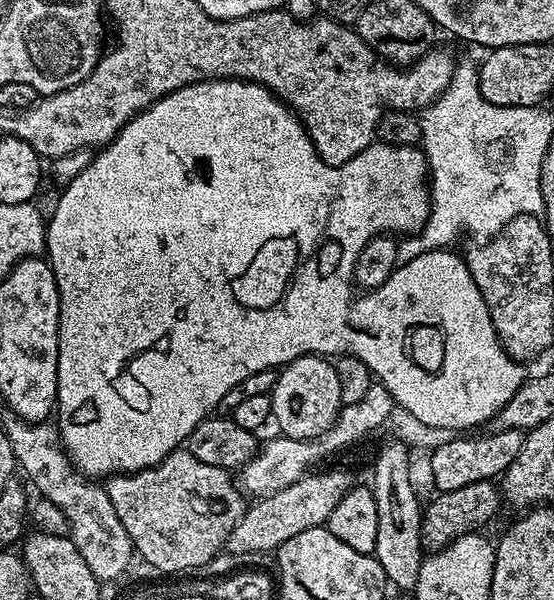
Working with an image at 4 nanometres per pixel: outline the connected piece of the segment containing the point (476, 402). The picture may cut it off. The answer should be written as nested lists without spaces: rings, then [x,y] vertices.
[[[203,80],[197,84],[186,86],[182,90],[176,90],[164,96],[158,102],[154,102],[145,112],[139,112],[123,130],[112,139],[109,144],[103,145],[89,159],[89,162],[82,171],[67,181],[63,185],[64,193],[60,196],[60,201],[56,204],[52,216],[47,221],[48,242],[46,245],[46,259],[52,266],[52,273],[58,286],[60,295],[60,341],[58,342],[58,390],[56,391],[56,406],[54,409],[55,419],[58,421],[60,429],[60,441],[64,443],[64,450],[68,454],[69,460],[75,466],[77,472],[88,478],[107,478],[109,476],[119,476],[129,472],[141,472],[147,468],[152,468],[170,455],[177,451],[187,441],[191,432],[198,425],[217,411],[217,404],[238,382],[244,378],[249,378],[252,374],[268,369],[279,370],[291,360],[296,360],[299,356],[322,356],[325,358],[339,358],[345,354],[361,360],[367,367],[369,373],[386,388],[393,398],[395,406],[404,407],[409,417],[413,421],[425,424],[428,428],[464,428],[460,430],[474,430],[478,424],[484,425],[496,416],[498,410],[502,408],[514,396],[516,391],[524,385],[526,379],[525,365],[519,360],[513,360],[501,346],[500,340],[494,330],[494,322],[490,318],[490,310],[482,298],[482,290],[474,282],[474,278],[468,269],[468,261],[463,255],[455,256],[452,250],[437,250],[434,252],[423,252],[418,258],[410,262],[399,265],[390,278],[381,288],[365,291],[364,296],[356,296],[352,300],[352,288],[354,289],[354,273],[356,270],[356,259],[361,250],[370,242],[370,238],[377,234],[415,234],[424,228],[428,220],[428,210],[430,207],[430,173],[428,171],[428,159],[424,157],[423,151],[419,147],[407,144],[398,146],[397,144],[381,144],[373,142],[369,148],[362,150],[350,162],[346,162],[342,167],[335,168],[324,161],[316,152],[316,147],[312,144],[312,139],[308,137],[308,131],[304,128],[300,117],[292,111],[288,105],[283,104],[269,88],[263,88],[260,84],[251,84],[249,80]]]

